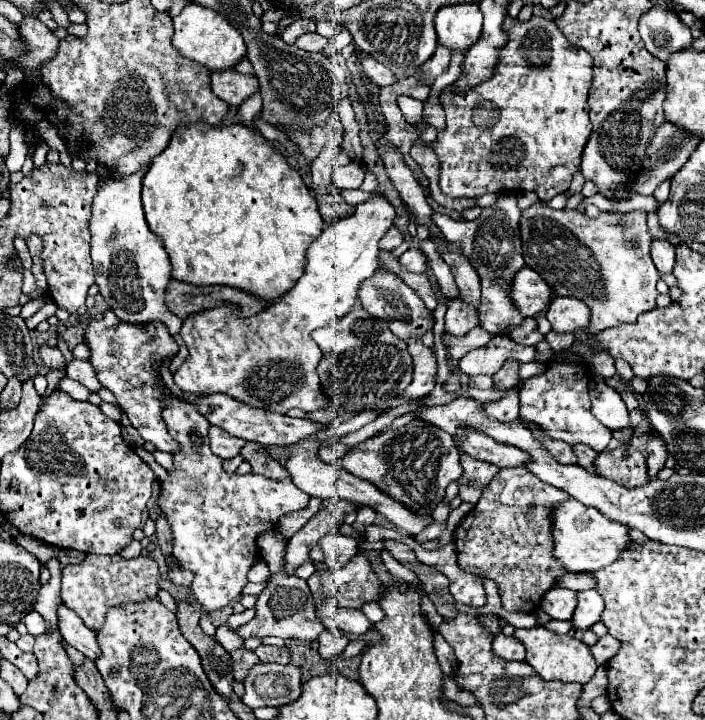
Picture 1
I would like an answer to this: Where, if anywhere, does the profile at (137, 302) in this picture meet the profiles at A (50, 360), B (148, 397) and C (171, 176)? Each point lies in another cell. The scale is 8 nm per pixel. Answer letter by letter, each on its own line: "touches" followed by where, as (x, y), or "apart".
A: apart
B: touches (140, 324)
C: touches (154, 231)

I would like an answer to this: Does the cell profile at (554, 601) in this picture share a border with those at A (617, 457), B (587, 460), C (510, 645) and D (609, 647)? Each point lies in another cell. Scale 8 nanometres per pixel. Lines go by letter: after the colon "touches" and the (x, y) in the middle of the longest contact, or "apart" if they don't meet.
A: apart
B: apart
C: apart
D: apart

